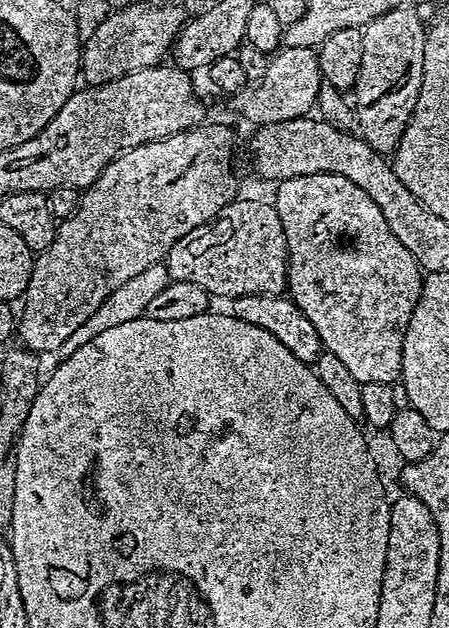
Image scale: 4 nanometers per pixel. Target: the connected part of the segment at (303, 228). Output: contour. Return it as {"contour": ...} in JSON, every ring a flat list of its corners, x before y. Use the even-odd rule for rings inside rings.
{"contour":[[333,173,308,174,306,177,282,180,276,185,276,188,275,207,279,214,279,222,283,222,283,230,289,247,289,287,287,289,289,299,295,302,295,306,299,306,299,310,303,310,303,314,307,314,311,326,315,326,315,330,321,339,322,349,335,354,335,358,340,358,347,366,347,371,358,382,362,385,369,382,396,385,401,379,403,338,407,334,407,322,411,322,411,314,415,314,415,306,419,302,421,294,423,271,417,264,416,258,399,242,399,239,395,238,395,234,391,232,386,219,383,218,382,211,371,200,370,195,353,182,348,181,347,178]]}

